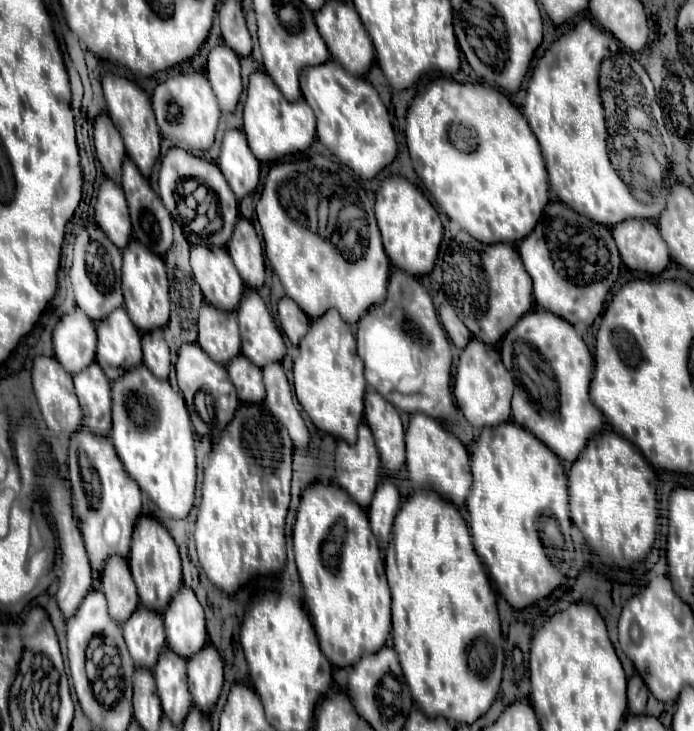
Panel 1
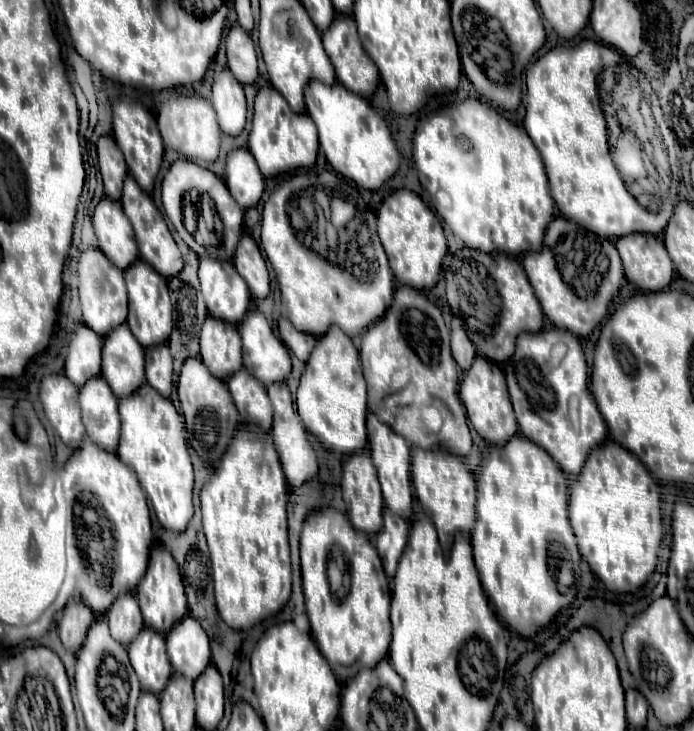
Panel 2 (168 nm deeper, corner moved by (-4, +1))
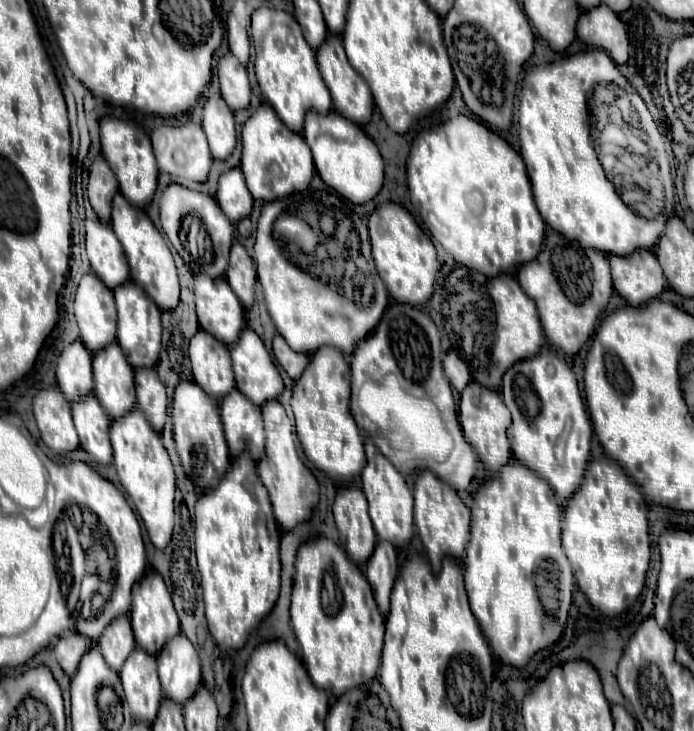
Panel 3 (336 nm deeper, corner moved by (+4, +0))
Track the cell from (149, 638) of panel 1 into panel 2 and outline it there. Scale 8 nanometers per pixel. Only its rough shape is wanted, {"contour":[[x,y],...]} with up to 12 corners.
{"contour":[[144,627],[128,645],[142,691],[158,695],[172,675],[164,635]]}

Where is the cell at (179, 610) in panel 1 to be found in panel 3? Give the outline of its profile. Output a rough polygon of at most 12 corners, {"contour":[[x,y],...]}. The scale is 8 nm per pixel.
{"contour":[[178,634],[158,656],[164,696],[184,704],[200,688],[200,660]]}

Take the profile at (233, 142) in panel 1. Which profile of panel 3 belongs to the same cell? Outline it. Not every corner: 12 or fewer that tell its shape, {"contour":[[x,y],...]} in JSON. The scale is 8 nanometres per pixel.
{"contour":[[240,168],[220,176],[216,202],[234,224],[252,212]]}

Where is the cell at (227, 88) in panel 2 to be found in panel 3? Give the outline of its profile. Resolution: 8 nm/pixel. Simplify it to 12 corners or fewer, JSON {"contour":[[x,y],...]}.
{"contour":[[222,96],[206,102],[202,130],[212,158],[236,146],[234,114]]}

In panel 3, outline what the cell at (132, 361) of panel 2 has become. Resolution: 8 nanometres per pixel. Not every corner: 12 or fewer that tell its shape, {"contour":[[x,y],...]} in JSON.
{"contour":[[118,342],[94,354],[94,396],[110,418],[136,404]]}

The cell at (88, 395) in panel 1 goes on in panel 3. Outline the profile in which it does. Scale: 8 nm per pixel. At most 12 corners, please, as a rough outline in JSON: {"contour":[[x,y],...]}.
{"contour":[[94,396],[72,406],[80,448],[112,462],[110,418]]}

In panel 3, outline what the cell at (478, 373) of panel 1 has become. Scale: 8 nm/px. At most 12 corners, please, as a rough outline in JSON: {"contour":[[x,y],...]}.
{"contour":[[472,382],[460,426],[482,464],[510,460],[510,414],[500,394]]}

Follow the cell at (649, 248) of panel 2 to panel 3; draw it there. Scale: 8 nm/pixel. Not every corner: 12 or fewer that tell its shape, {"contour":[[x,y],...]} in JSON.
{"contour":[[650,250],[610,256],[616,292],[642,306],[666,278]]}

